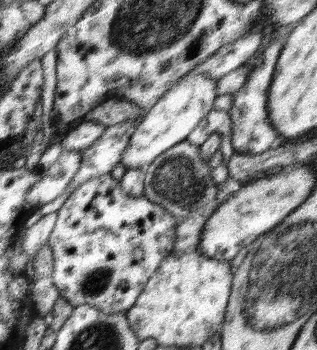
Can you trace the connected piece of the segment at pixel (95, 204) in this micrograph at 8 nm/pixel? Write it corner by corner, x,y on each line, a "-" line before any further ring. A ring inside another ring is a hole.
111,174
92,178
84,182
84,184
80,184
76,189
73,189
71,195
69,195
67,200
63,203
63,207
58,209
56,214
57,220
47,241
53,253
53,272
50,275
53,279
53,284
58,288
61,297
64,297
73,307
90,304
102,311
102,313
110,313
110,315
118,315
118,313
127,315
127,312
130,308
134,307
135,301
148,284
151,276
154,275
155,271
159,268
159,265
174,251
175,241
177,240
177,226
179,220
165,209
161,209
156,203
152,203
146,196
142,195
136,197
126,193
120,185
120,181
113,179

